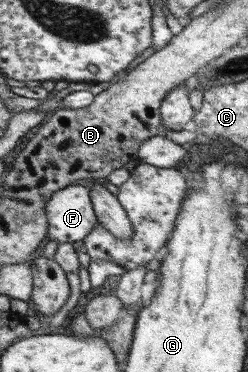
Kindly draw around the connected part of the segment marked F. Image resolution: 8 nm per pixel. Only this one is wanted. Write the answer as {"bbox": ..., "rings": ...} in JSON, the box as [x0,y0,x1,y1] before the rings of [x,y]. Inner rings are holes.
{"bbox":[46,182,99,243],"rings":[[[85,182],[58,191],[46,207],[49,240],[58,243],[84,241],[99,224],[93,195]]]}

